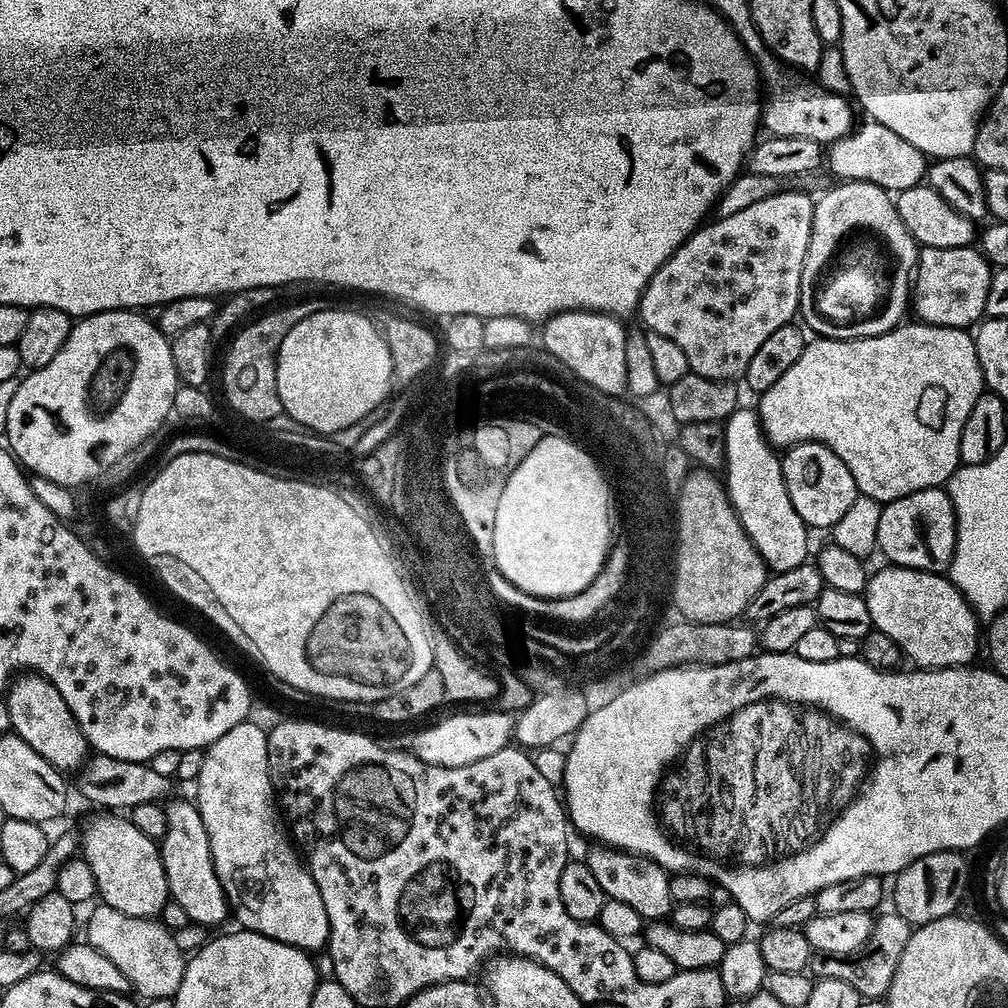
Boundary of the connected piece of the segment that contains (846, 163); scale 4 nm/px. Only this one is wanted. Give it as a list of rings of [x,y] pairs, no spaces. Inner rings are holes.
[[[875,122],[853,127],[847,136],[835,140],[826,148],[826,168],[836,175],[837,181],[865,180],[886,189],[890,194],[910,190],[925,179],[929,161],[906,138],[898,138],[894,130]]]

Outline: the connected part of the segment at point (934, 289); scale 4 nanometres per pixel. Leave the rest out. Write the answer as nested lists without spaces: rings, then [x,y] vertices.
[[[979,247],[956,249],[920,248],[912,285],[911,311],[925,324],[971,329],[984,316],[986,294],[994,268]]]

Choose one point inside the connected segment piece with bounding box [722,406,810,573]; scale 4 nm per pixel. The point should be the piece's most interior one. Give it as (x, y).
(765, 512)

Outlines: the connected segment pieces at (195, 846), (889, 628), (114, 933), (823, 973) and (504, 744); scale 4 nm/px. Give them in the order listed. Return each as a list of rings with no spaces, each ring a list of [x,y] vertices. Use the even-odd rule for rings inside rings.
[[[191,799],[171,800],[167,801],[164,808],[168,825],[163,839],[158,844],[164,863],[164,873],[168,879],[169,897],[186,910],[193,925],[220,924],[230,916],[230,905],[227,896],[224,895],[224,887],[221,886],[218,874],[214,870],[210,842],[206,826],[200,817],[200,809]]]
[[[884,566],[874,571],[868,577],[868,584],[863,590],[866,610],[870,610],[873,629],[894,638],[894,642],[904,652],[909,661],[912,660],[920,670],[960,670],[976,656],[976,651],[982,648],[982,624],[976,614],[976,609],[970,603],[969,597],[961,592],[947,575],[923,568],[897,568]]]
[[[101,903],[88,916],[87,943],[97,948],[126,978],[133,989],[149,1000],[175,997],[184,977],[185,953],[176,944],[175,935],[156,918],[131,916],[114,910],[109,904]]]
[[[894,910],[887,911],[881,911],[875,917],[870,938],[866,938],[866,942],[854,954],[828,956],[824,952],[816,952],[810,965],[811,975],[821,980],[838,978],[838,982],[854,986],[854,990],[858,990],[858,994],[864,1000],[887,997],[890,982],[894,982],[894,970],[898,970],[902,950],[906,950],[906,942],[910,942],[913,930],[913,925],[908,924],[906,918],[902,918]]]
[[[501,710],[494,712],[456,712],[429,728],[424,728],[412,740],[410,751],[416,759],[434,766],[470,766],[470,762],[478,762],[478,758],[486,758],[490,754],[498,754],[498,750],[509,747],[513,743],[513,713]]]

